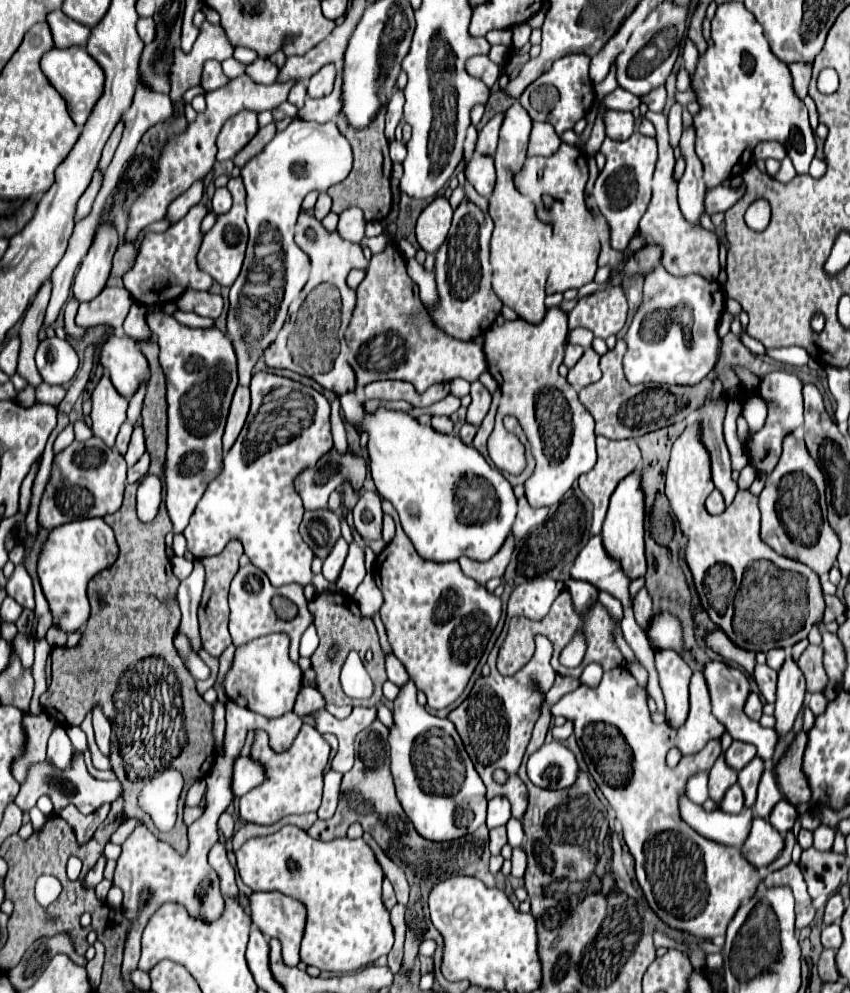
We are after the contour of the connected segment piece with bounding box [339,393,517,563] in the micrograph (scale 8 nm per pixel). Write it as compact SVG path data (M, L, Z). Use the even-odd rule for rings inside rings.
M343 393L339 399L347 423L351 423L359 433L369 435L369 471L377 491L397 509L401 527L417 553L423 559L439 563L455 561L461 555L475 561L491 559L509 535L517 515L517 499L511 483L493 469L475 447L467 447L459 435L439 433L431 425L421 425L415 417L387 407L369 413L357 393ZM463 475L485 477L493 487L495 503L483 503L481 519L459 519L455 487Z

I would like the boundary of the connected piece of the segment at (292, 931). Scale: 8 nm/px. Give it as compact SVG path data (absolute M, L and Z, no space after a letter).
M281 891L253 893L251 919L263 935L277 937L283 945L283 961L287 965L299 963L299 943L303 939L303 927L307 923L307 909L299 899L283 895Z

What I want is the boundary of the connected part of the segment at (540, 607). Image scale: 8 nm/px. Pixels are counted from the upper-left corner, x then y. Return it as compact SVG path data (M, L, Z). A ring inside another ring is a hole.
M543 579L543 581L529 581L519 585L509 599L507 605L507 623L517 617L523 615L527 619L539 621L547 615L553 599L563 591L565 583L561 581L553 581L553 579Z

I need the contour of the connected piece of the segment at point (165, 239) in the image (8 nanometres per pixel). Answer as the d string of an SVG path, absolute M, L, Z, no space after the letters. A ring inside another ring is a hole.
M195 205L189 213L175 225L171 225L165 233L147 233L141 243L141 251L137 255L135 265L123 275L125 289L133 295L135 301L141 305L163 305L167 301L175 301L185 289L207 291L213 279L197 269L195 255L201 245L201 219L207 215L203 205Z

